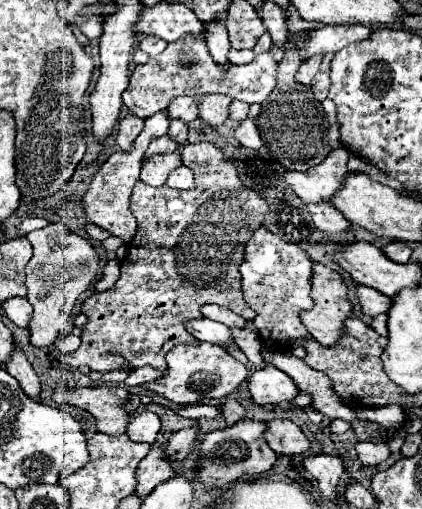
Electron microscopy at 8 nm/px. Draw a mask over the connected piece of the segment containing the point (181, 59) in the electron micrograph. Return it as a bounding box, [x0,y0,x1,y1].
[122,38,276,118]

